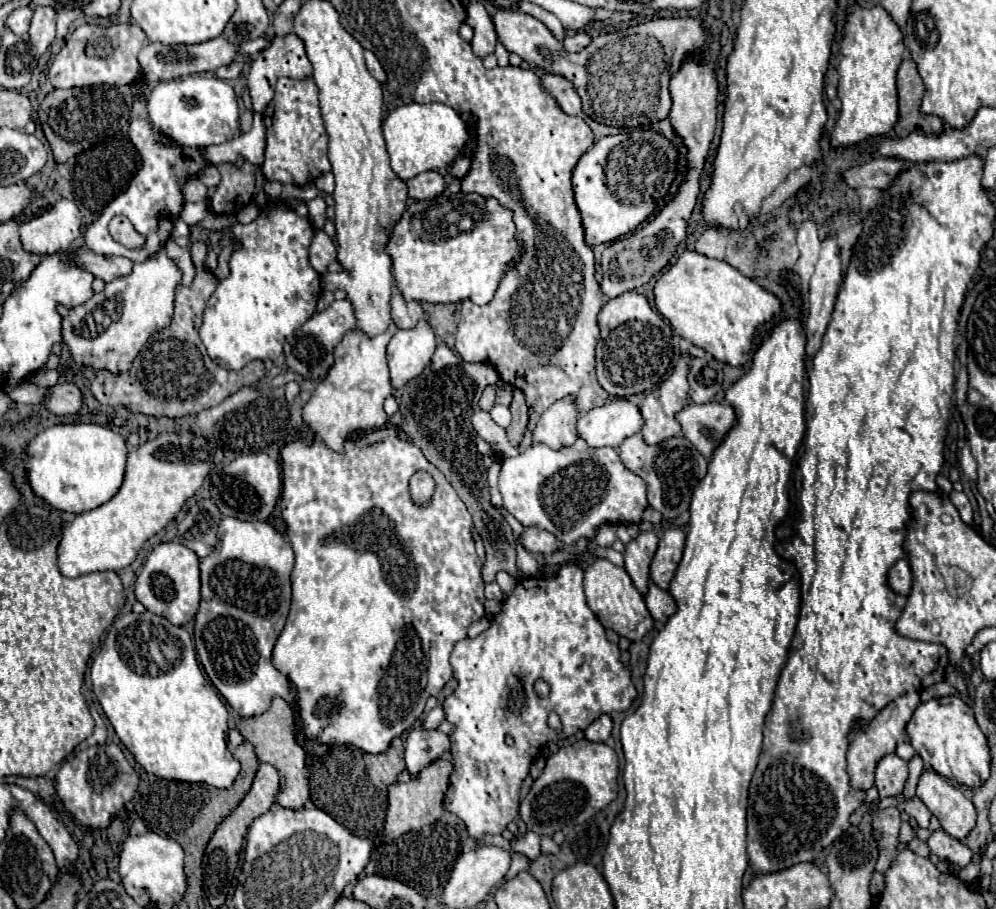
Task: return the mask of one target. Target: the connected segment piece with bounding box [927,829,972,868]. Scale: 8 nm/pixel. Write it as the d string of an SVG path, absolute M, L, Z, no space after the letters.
M941 829L932 833L927 845L932 850L932 854L936 854L940 860L946 860L950 864L958 864L960 868L964 868L972 858L972 850L968 846L964 846L956 838L948 836Z

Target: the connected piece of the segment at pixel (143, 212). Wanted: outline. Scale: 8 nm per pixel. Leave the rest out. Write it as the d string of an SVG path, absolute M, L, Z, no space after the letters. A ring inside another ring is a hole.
M144 118L130 120L128 136L130 136L132 144L136 146L138 154L142 154L142 166L134 172L128 188L122 194L118 194L92 222L86 224L82 246L96 254L102 254L102 256L124 256L136 264L136 262L144 262L144 260L148 260L148 256L154 256L156 252L160 252L164 242L170 238L174 222L180 218L180 212L182 212L180 208L184 206L184 184L188 184L188 180L194 180L196 176L200 176L202 170L208 166L208 160L202 154L202 150L196 150L196 160L194 160L184 152L182 146L170 146L170 140L164 134L160 134L158 130L154 130L150 126L150 122L146 122ZM120 214L126 216L134 224L138 234L146 236L148 242L144 248L130 250L130 248L118 244L110 236L108 222Z

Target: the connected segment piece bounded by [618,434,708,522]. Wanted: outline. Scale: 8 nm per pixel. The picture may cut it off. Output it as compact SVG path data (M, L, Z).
M634 434L620 444L618 452L620 452L622 464L646 482L648 506L658 510L662 518L668 522L674 522L682 512L688 510L692 488L698 484L700 478L706 476L708 460L686 438L680 438L680 436L668 438L656 446L648 446L644 444L642 434Z

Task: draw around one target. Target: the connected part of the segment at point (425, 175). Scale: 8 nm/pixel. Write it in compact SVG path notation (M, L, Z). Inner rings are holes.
M422 172L412 180L406 180L408 196L414 200L428 200L436 198L444 192L444 178L438 172Z

